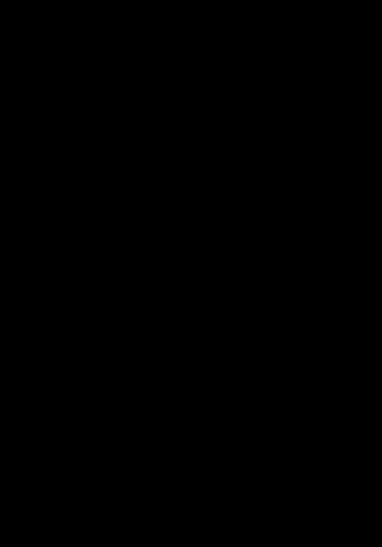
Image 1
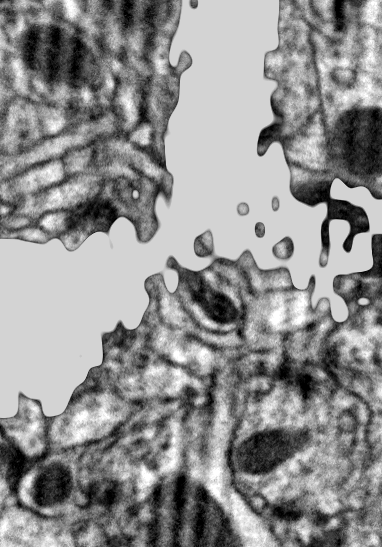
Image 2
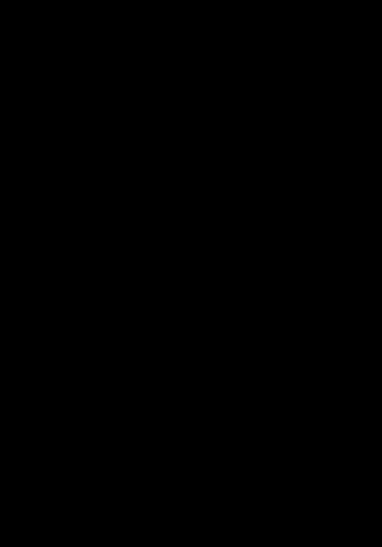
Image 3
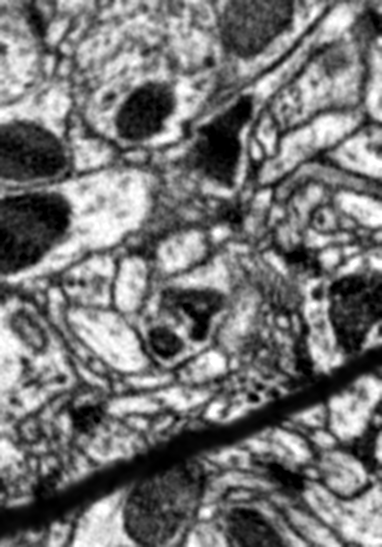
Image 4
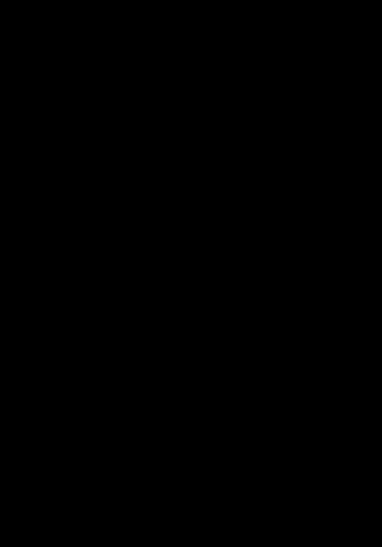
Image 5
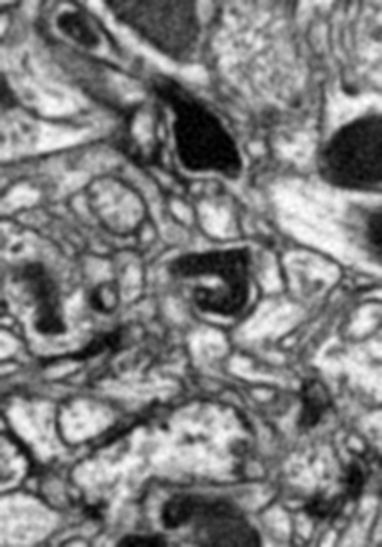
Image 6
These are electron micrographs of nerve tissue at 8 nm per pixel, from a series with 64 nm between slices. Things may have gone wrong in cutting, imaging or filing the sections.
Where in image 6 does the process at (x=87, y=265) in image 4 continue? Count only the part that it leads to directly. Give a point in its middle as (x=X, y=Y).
(x=310, y=276)

